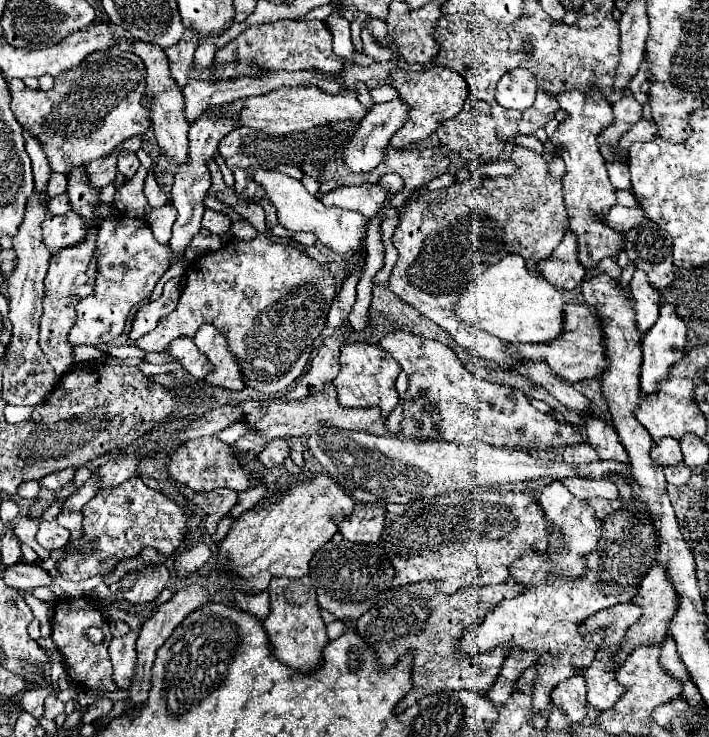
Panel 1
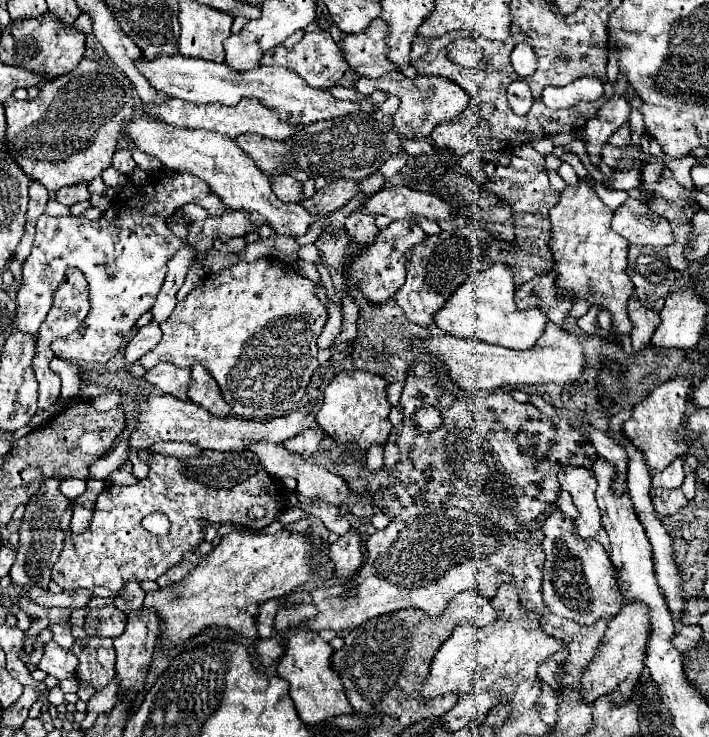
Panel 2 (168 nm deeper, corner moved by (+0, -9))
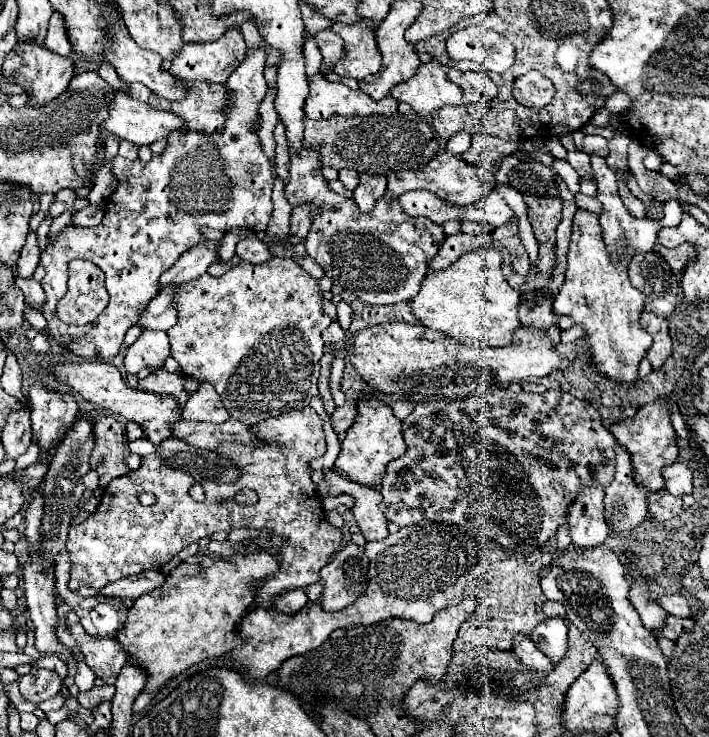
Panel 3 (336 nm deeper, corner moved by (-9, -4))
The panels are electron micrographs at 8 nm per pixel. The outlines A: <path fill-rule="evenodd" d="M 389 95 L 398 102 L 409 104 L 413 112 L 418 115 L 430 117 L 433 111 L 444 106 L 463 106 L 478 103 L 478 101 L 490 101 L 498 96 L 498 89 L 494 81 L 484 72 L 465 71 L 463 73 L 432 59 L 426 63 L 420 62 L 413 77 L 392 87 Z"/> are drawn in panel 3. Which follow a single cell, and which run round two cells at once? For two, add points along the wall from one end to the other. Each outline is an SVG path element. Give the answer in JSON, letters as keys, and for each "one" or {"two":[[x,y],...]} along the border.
{"A":"one"}

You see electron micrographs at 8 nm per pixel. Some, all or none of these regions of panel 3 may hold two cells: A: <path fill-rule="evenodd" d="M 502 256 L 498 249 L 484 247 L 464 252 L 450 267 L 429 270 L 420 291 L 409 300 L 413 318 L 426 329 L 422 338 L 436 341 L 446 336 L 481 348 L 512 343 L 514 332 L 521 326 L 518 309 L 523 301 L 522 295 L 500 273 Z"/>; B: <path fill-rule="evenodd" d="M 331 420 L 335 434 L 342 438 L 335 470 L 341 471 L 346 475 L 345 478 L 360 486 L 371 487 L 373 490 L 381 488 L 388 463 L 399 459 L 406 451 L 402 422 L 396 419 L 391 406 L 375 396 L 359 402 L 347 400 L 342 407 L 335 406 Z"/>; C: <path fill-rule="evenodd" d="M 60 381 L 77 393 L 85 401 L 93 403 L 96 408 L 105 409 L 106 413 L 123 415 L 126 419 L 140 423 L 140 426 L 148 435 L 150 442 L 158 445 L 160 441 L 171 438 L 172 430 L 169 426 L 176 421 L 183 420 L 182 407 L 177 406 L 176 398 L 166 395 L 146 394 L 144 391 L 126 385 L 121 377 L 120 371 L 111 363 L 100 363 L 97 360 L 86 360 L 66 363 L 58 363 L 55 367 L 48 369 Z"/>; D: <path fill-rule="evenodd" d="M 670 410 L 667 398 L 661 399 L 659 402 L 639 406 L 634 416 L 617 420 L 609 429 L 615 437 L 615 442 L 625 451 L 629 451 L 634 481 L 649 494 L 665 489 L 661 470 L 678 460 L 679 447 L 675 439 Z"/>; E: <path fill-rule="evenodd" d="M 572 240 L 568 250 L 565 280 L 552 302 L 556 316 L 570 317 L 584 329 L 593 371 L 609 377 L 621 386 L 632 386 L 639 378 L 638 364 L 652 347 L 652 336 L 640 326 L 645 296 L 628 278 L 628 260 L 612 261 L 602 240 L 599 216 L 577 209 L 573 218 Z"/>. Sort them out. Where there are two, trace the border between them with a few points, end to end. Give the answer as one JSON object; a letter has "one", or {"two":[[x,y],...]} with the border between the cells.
{"A":"one","B":{"two":[[357,402],[357,414],[354,421],[341,437]]},"C":"one","D":"one","E":"one"}

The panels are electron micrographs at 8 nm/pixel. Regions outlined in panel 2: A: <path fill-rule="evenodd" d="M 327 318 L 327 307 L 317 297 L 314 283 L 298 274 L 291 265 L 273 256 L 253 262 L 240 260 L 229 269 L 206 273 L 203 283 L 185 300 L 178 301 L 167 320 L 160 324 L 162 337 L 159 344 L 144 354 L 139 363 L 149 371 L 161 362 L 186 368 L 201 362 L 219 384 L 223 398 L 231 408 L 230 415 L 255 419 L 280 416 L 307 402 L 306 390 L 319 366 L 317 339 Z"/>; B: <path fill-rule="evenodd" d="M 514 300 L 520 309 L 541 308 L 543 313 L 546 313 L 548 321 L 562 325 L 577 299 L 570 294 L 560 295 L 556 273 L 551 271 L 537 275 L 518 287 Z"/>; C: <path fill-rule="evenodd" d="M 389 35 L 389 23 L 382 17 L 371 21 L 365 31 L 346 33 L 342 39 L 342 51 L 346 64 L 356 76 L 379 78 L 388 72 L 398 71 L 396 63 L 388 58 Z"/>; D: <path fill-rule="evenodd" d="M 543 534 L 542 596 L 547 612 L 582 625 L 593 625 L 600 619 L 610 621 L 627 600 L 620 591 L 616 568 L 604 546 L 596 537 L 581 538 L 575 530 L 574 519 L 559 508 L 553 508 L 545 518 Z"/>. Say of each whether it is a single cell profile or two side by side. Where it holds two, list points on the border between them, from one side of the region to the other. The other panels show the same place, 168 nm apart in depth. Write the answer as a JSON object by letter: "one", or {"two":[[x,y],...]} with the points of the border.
{"A":"one","B":"one","C":"one","D":"one"}

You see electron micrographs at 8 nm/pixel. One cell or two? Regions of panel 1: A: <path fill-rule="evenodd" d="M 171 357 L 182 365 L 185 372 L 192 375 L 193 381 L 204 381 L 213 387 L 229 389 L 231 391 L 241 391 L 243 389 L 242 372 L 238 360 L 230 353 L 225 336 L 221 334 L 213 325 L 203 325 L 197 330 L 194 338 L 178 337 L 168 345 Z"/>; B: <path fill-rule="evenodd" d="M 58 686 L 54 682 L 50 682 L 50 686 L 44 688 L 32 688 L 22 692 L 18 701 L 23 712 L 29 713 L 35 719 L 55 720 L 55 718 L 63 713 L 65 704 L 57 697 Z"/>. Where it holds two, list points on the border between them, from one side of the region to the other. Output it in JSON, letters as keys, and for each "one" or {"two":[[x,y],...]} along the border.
{"A":{"two":[[193,338],[192,341],[195,346],[211,363],[210,372],[201,380]]},"B":{"two":[[56,695],[49,694],[44,699],[44,716]]}}

